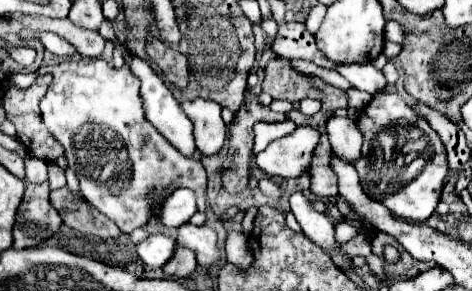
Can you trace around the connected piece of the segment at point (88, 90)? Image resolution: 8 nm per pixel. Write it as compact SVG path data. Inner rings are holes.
M84 58L80 62L62 62L58 66L41 67L38 75L52 74L54 80L40 102L42 120L52 132L52 136L64 146L68 166L76 172L80 180L80 194L84 200L116 222L116 226L130 234L136 228L148 224L152 216L152 208L156 204L154 192L162 196L164 192L172 192L176 188L190 188L196 192L197 209L206 210L206 170L202 164L194 164L190 158L184 158L172 150L166 138L146 120L138 78L122 66L120 70L108 66L102 58Z

